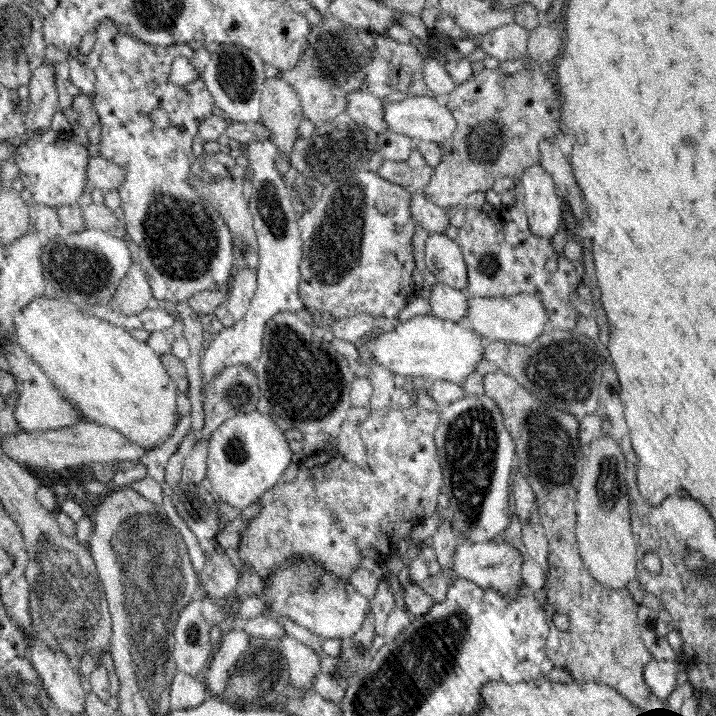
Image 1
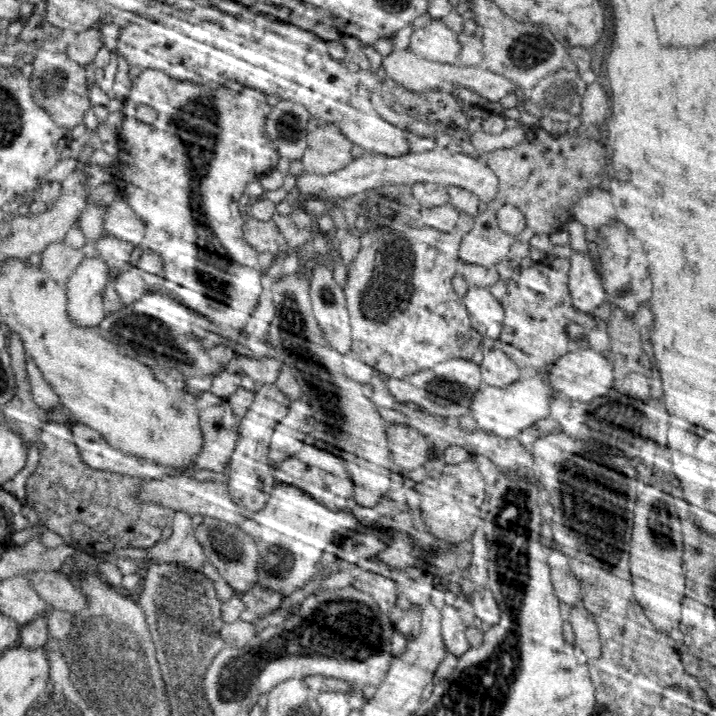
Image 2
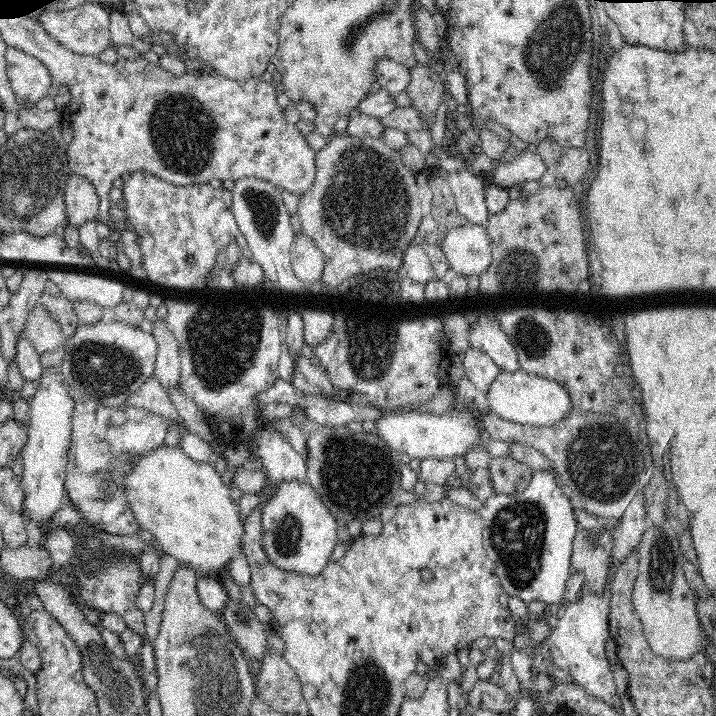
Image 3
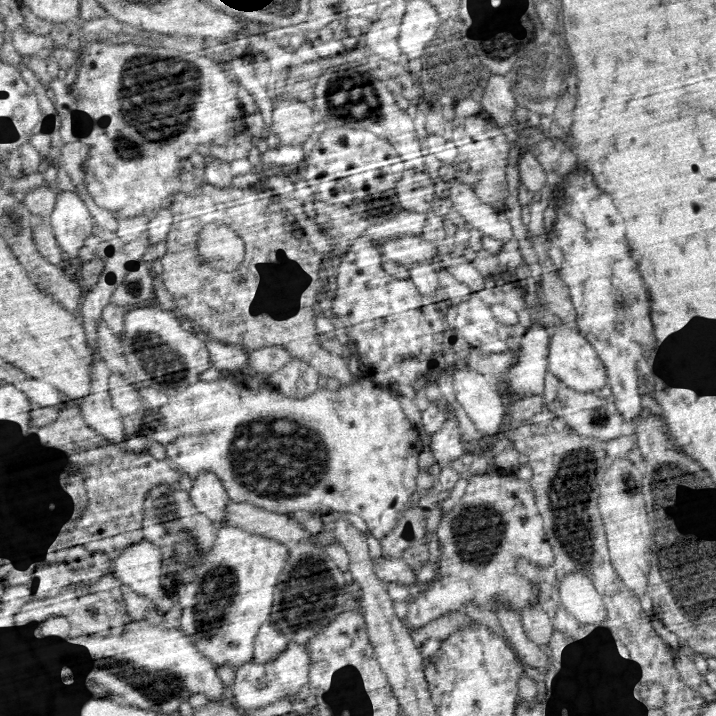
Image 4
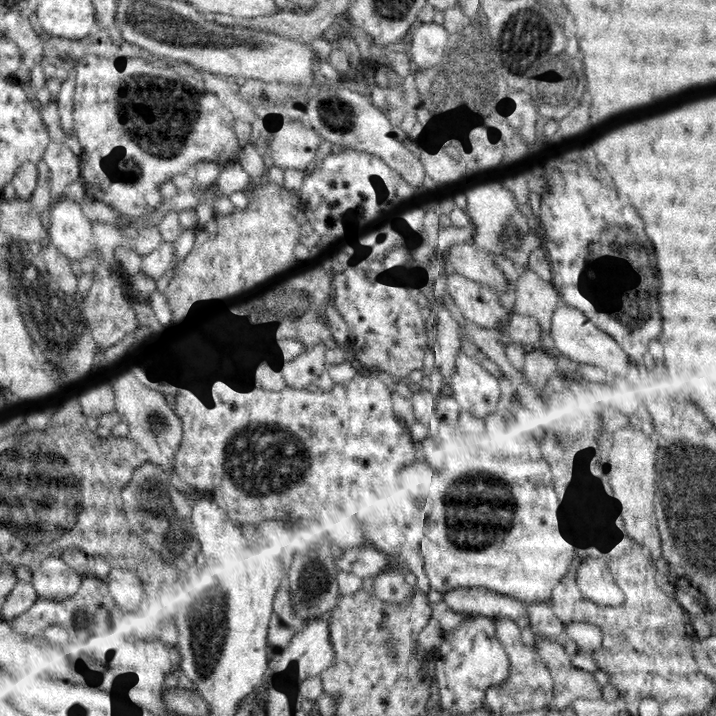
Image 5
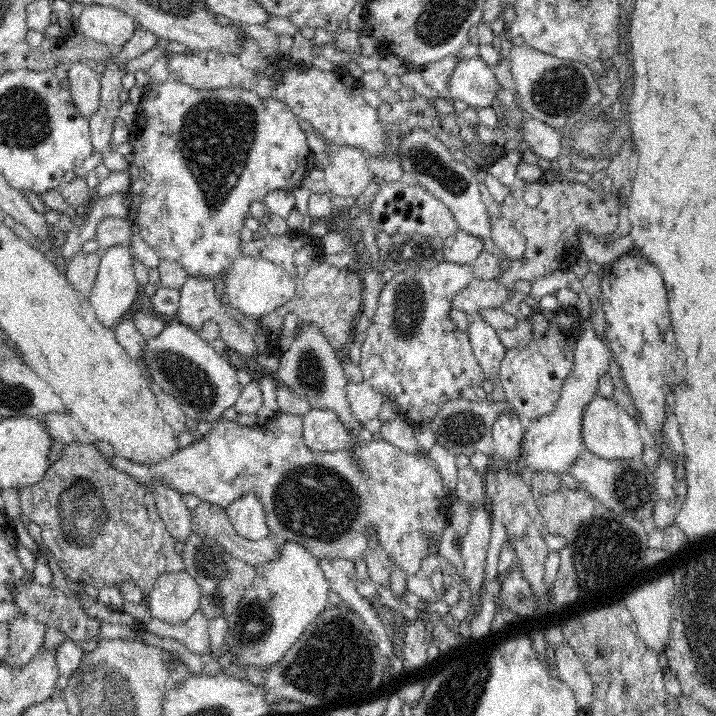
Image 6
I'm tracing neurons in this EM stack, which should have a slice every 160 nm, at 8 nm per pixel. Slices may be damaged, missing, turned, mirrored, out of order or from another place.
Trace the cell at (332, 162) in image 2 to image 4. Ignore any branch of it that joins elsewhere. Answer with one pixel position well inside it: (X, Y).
(294, 122)

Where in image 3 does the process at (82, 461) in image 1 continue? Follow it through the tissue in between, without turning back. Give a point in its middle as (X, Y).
(26, 564)

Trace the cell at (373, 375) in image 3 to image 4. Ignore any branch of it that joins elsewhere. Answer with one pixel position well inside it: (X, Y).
(398, 336)

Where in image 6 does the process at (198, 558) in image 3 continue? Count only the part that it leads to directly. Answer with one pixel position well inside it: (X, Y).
(52, 324)

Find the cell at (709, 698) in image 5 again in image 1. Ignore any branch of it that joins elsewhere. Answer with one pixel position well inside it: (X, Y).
(603, 644)

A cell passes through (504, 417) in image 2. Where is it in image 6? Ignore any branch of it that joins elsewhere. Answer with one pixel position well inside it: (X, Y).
(552, 445)

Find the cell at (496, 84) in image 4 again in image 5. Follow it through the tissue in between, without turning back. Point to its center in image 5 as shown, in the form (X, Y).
(521, 112)

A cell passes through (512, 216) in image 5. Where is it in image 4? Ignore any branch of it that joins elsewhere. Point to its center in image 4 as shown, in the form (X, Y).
(490, 223)

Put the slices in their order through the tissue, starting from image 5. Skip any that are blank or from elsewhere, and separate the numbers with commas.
5, 4, 6, 2, 1, 3

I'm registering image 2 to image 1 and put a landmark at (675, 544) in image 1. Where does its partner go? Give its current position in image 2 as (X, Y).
(715, 602)

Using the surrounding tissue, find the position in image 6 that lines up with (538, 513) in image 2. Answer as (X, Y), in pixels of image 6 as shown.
(538, 573)

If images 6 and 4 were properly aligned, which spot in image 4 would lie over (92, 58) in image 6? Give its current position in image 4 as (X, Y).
(27, 36)

